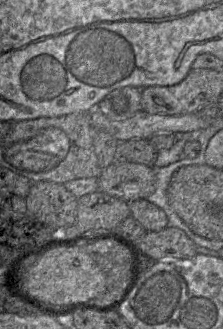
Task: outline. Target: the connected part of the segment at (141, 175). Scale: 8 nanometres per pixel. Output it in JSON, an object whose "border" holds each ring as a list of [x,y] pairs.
{"border":[[[115,160],[98,176],[99,191],[128,203],[148,198],[155,190],[155,168]]]}

